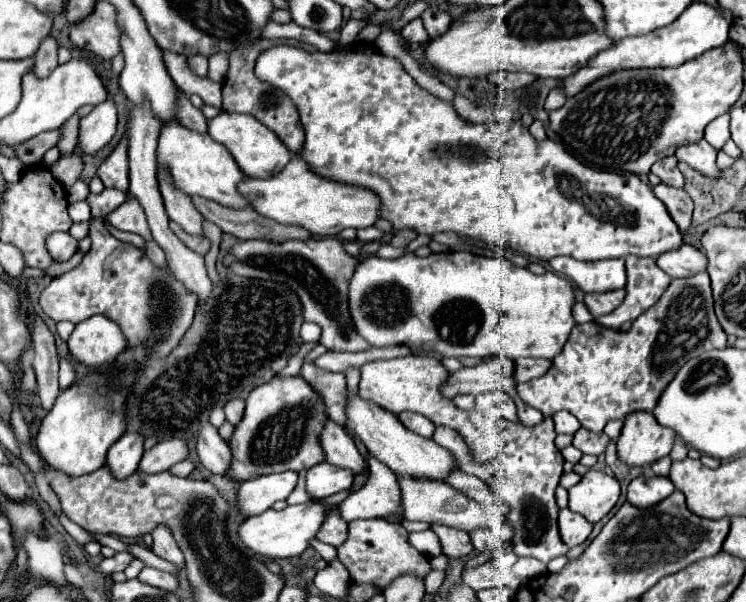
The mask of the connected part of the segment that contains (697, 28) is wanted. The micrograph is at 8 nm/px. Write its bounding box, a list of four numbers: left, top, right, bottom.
[562,2,730,96]

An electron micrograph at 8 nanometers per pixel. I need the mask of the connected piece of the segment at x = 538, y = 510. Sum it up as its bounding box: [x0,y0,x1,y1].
[432,416,568,564]

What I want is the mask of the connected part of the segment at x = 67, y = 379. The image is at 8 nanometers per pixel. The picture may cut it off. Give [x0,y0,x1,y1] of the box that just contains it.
[60,358,74,388]

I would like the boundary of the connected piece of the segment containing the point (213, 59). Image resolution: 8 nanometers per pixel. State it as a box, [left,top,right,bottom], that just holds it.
[208,52,228,82]

